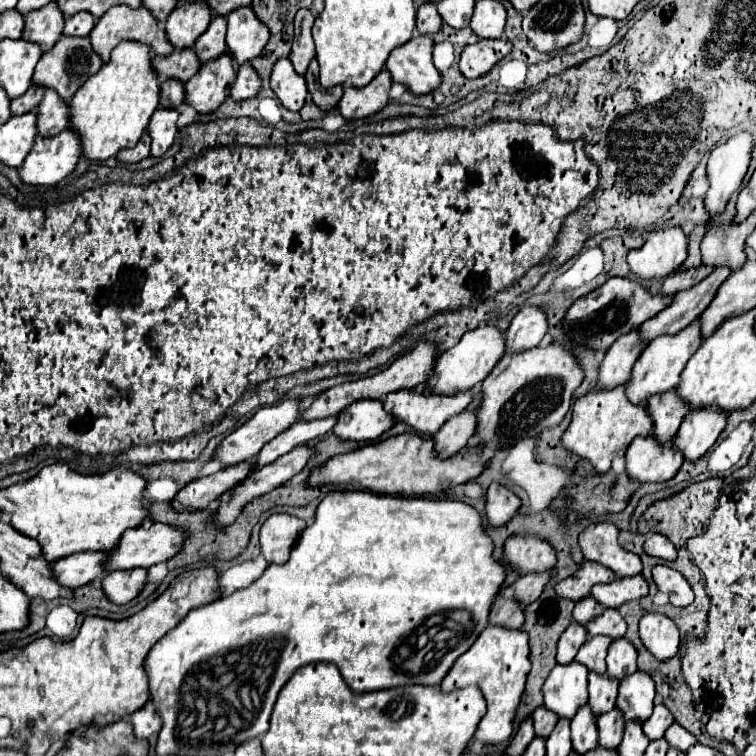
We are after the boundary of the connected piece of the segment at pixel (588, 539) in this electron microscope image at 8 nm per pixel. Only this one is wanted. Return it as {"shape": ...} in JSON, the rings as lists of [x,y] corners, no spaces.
{"shape":[[[614,523],[588,525],[578,537],[584,559],[612,569],[616,577],[638,575],[642,571],[642,561],[618,543],[618,531]]]}

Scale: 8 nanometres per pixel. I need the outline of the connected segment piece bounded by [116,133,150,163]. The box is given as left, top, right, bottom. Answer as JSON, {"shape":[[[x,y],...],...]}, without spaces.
{"shape":[[[144,133],[144,135],[140,137],[140,143],[138,143],[136,147],[132,147],[132,149],[122,149],[122,151],[116,155],[116,159],[118,159],[120,163],[138,163],[138,161],[146,159],[148,153],[150,153],[150,137],[148,137],[148,133]]]}

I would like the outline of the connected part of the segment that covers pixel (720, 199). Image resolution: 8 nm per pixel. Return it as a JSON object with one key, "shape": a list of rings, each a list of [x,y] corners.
{"shape":[[[744,131],[712,151],[708,159],[710,189],[706,193],[706,211],[710,217],[722,213],[730,195],[740,187],[752,159],[752,147],[754,139]]]}

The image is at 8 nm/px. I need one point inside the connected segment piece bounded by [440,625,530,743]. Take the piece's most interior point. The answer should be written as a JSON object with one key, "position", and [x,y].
{"position":[498,663]}

